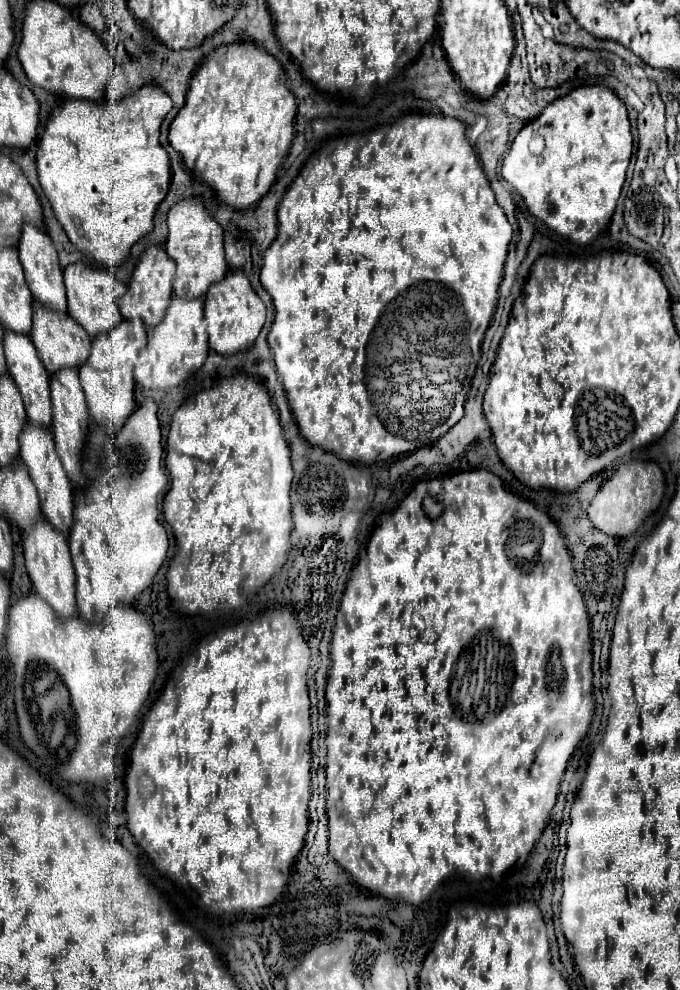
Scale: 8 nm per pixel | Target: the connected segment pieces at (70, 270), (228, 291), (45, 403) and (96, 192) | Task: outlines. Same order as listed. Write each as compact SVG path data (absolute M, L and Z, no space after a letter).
M70 264L64 270L64 286L68 298L68 314L88 332L90 338L96 338L100 332L110 332L122 322L118 300L126 292L126 286L116 280L110 272L94 270L86 264Z
M228 272L226 278L212 286L204 302L204 318L208 324L208 344L214 352L230 356L248 350L258 338L266 322L266 306L260 296L252 290L250 280L242 272Z
M6 332L4 334L4 354L6 354L6 362L8 362L8 374L22 394L28 422L48 428L50 420L52 420L50 384L48 384L50 376L48 376L48 372L44 372L44 368L42 368L44 364L40 364L40 358L36 356L36 350L32 348L32 340L28 336L20 336L16 332Z
M148 84L122 102L64 100L46 122L36 152L40 186L70 242L99 265L118 268L128 260L130 248L152 232L154 212L170 186L170 158L158 140L162 120L170 108L170 96L160 86Z

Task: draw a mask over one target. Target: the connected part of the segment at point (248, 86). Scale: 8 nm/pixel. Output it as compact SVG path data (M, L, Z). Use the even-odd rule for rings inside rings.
M228 44L210 54L210 58L206 58L194 72L186 104L172 120L168 140L182 156L184 166L200 182L208 184L222 204L234 210L248 210L268 194L276 180L294 138L296 108L296 98L288 90L284 72L280 72L280 62L274 56L268 56L268 52L264 52L264 48L256 48L256 44Z

